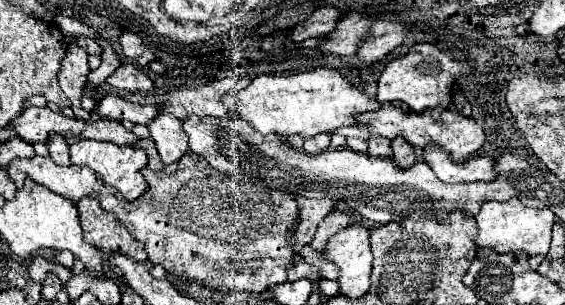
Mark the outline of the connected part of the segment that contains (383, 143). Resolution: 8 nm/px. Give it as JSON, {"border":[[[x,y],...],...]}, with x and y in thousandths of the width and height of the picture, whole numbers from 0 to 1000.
{"border":[[[676,449],[655,456],[655,489],[651,489],[651,508],[658,508],[658,515],[690,515],[690,508],[694,508],[690,462],[687,462],[687,456],[676,456]]]}

